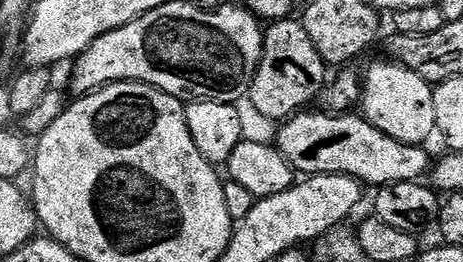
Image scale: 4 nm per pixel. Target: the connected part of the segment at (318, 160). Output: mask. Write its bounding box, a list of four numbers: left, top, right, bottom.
[275,113,430,189]

